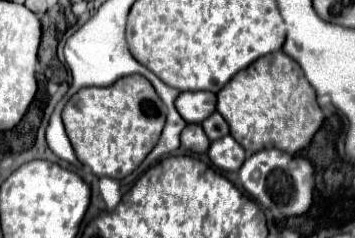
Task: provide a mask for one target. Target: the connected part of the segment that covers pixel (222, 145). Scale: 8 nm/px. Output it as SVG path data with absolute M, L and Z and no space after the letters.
M224 136L220 140L214 140L210 144L208 156L216 168L226 170L226 172L228 170L236 172L242 166L242 162L246 160L246 152L242 150L242 146L232 136Z

